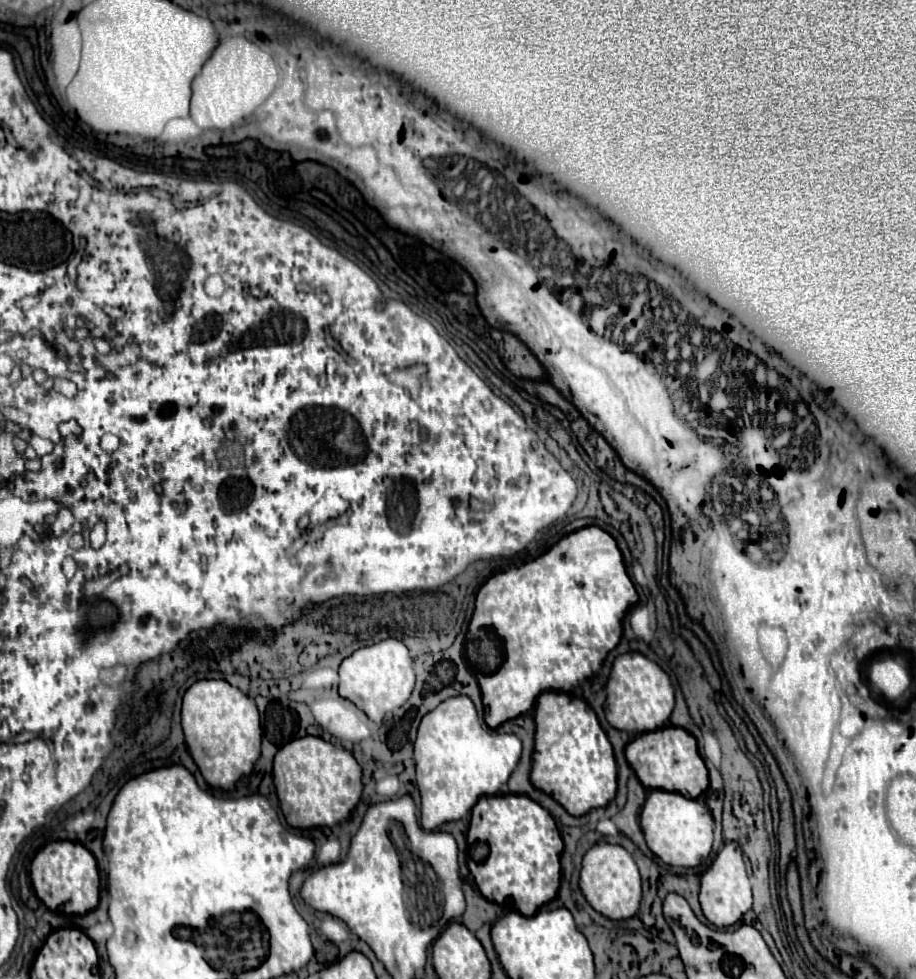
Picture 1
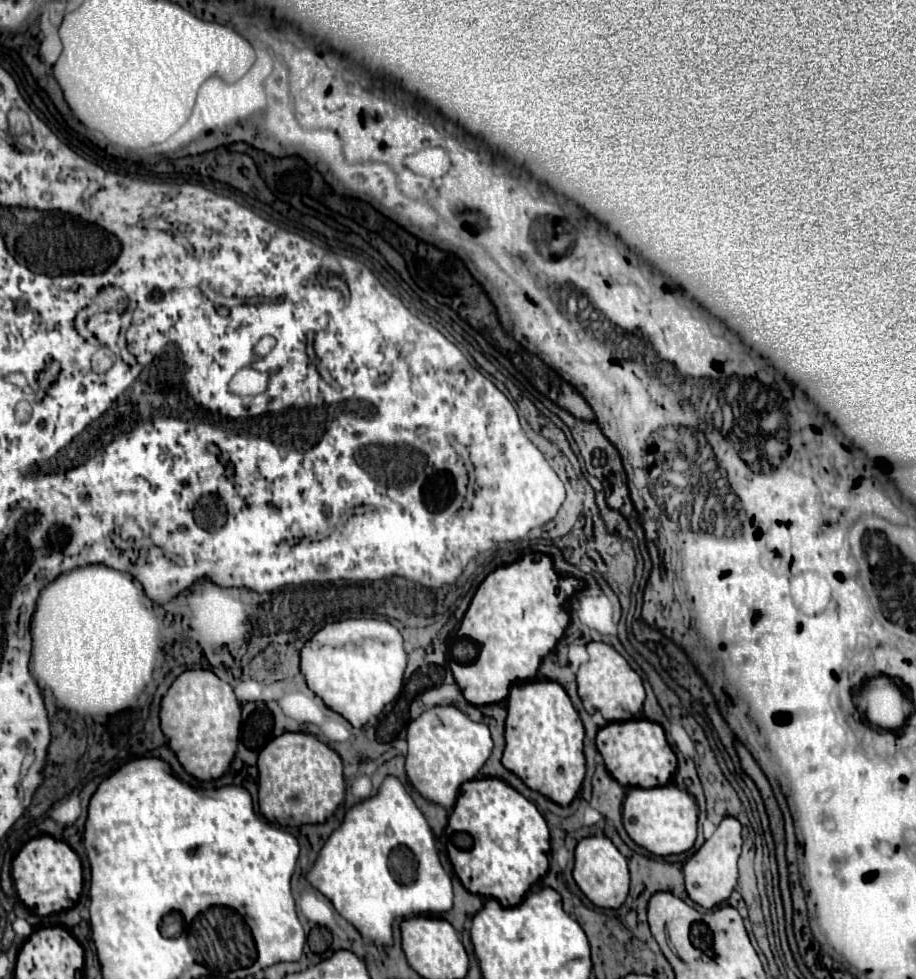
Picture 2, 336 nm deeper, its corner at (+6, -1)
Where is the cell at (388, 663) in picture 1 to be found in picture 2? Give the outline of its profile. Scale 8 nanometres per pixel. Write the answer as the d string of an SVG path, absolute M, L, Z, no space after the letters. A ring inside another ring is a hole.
M373 618L327 624L301 650L301 672L307 686L321 696L329 708L341 712L353 728L365 726L371 716L377 716L399 696L405 664L407 654L399 630L387 620Z

